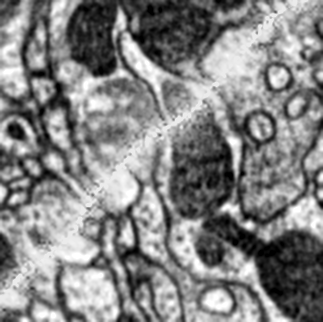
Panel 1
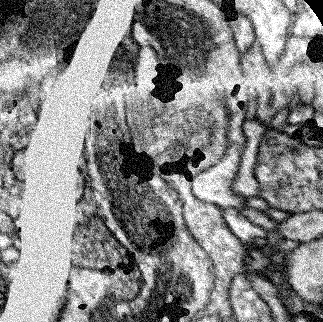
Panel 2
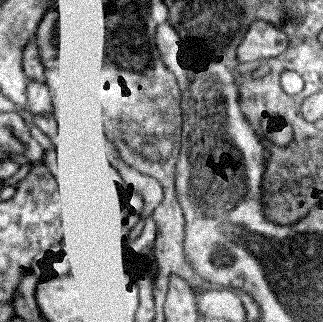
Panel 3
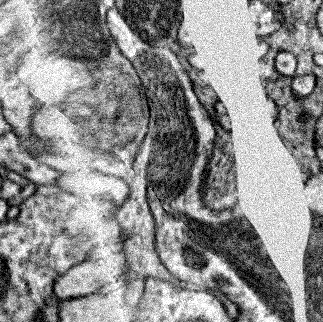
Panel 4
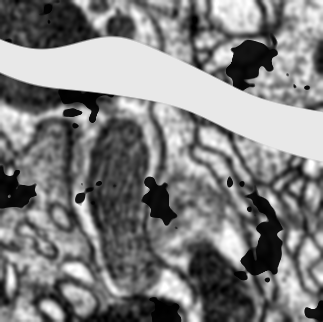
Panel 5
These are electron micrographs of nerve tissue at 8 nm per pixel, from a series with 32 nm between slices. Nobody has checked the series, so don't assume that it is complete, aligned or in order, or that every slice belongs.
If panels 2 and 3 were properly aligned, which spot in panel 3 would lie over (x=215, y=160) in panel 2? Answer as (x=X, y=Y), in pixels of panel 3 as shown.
(x=135, y=168)

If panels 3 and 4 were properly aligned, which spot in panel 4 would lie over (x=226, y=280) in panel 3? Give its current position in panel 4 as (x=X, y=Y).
(x=201, y=281)

